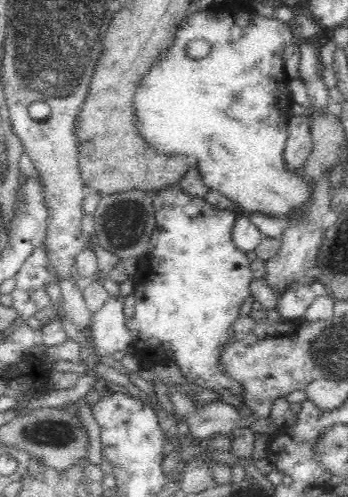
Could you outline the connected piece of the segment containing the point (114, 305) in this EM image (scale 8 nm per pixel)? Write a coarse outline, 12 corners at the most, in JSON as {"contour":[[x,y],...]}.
{"contour":[[129,282],[91,315],[91,357],[127,351]]}

